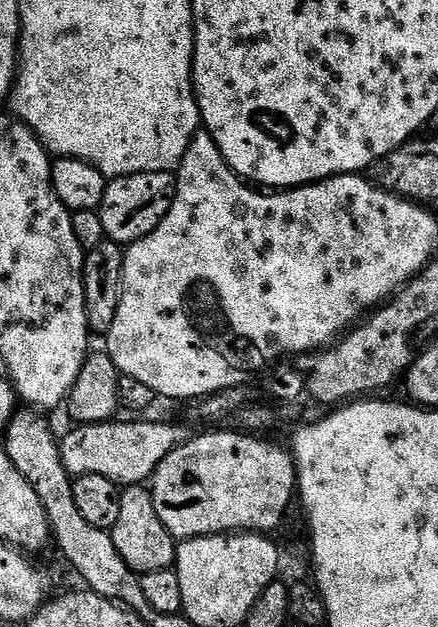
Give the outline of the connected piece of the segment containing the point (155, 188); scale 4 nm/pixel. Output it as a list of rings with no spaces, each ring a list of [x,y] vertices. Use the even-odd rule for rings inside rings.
[[[174,172],[140,173],[111,179],[106,186],[102,207],[97,209],[107,237],[116,244],[129,246],[152,234],[168,214],[177,188]]]

